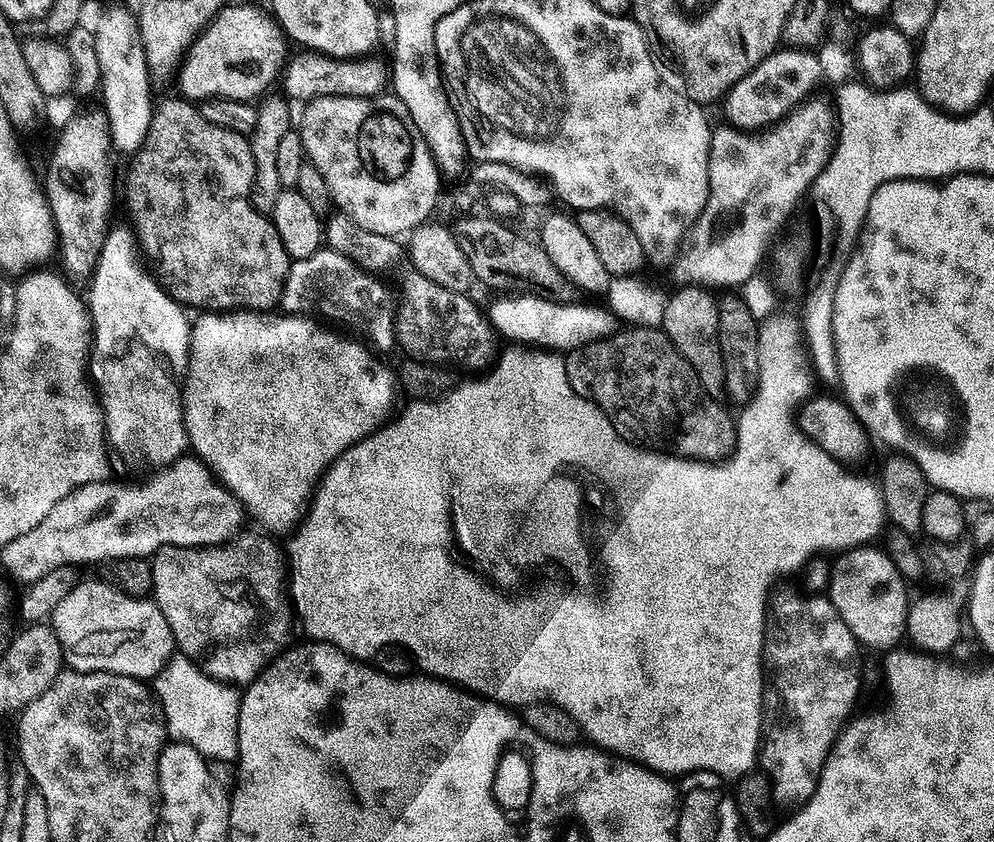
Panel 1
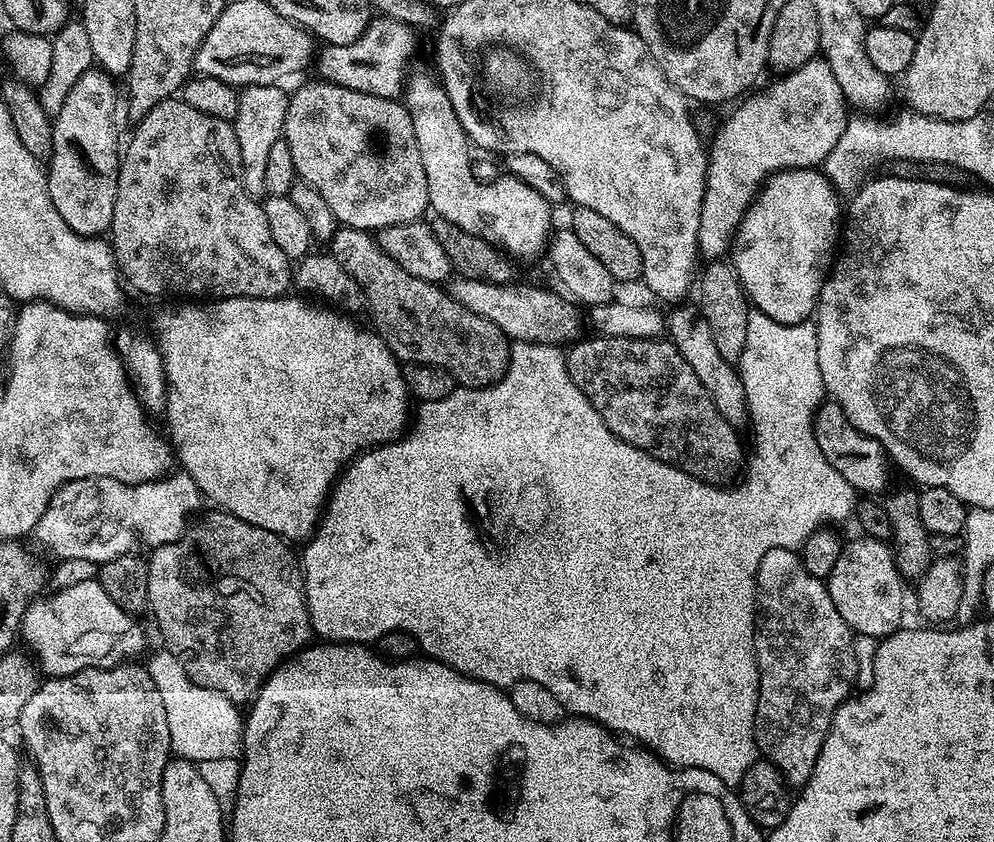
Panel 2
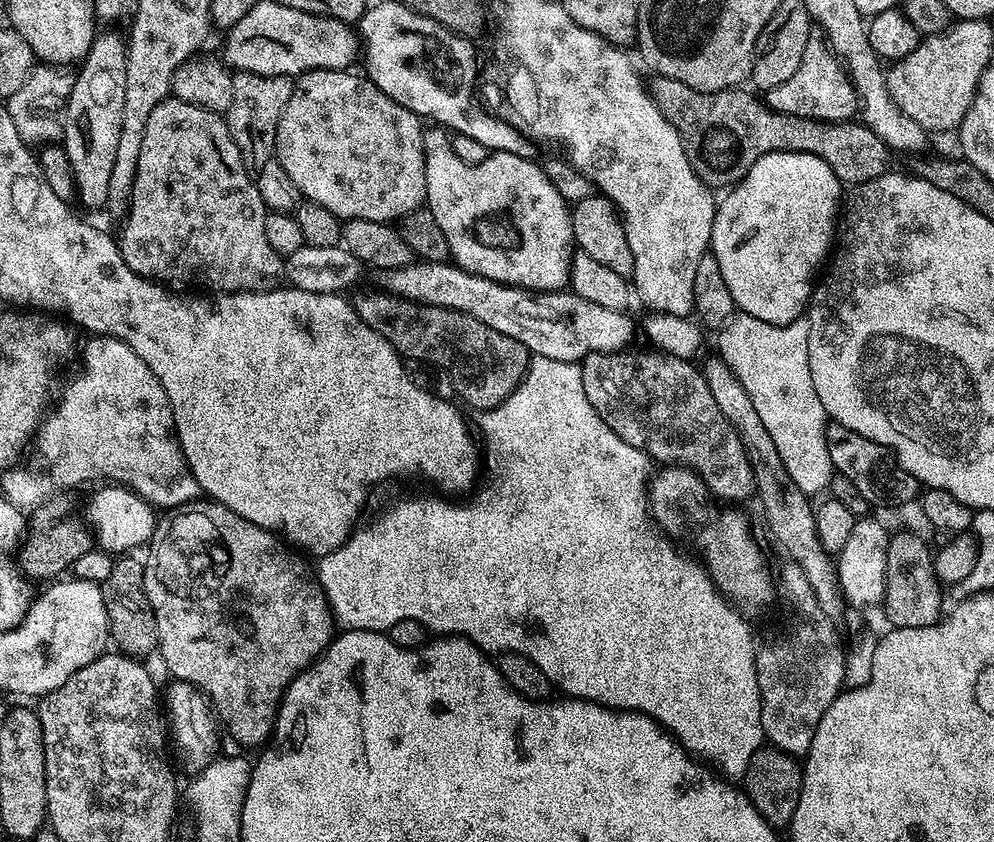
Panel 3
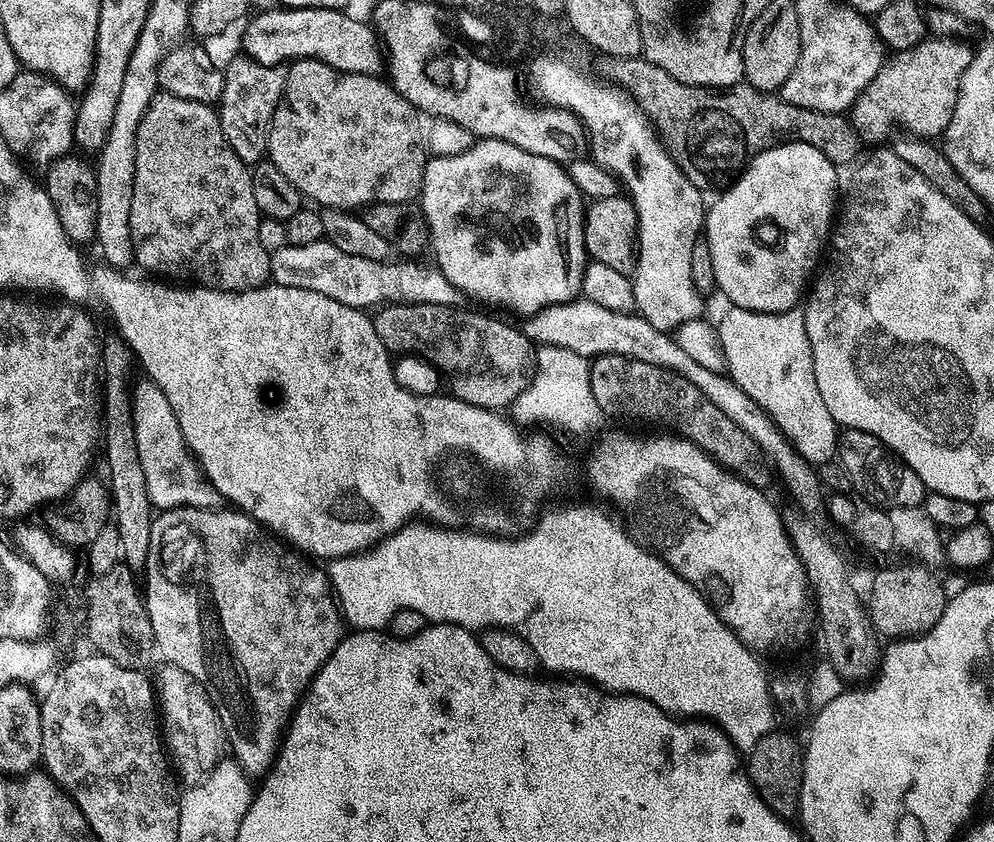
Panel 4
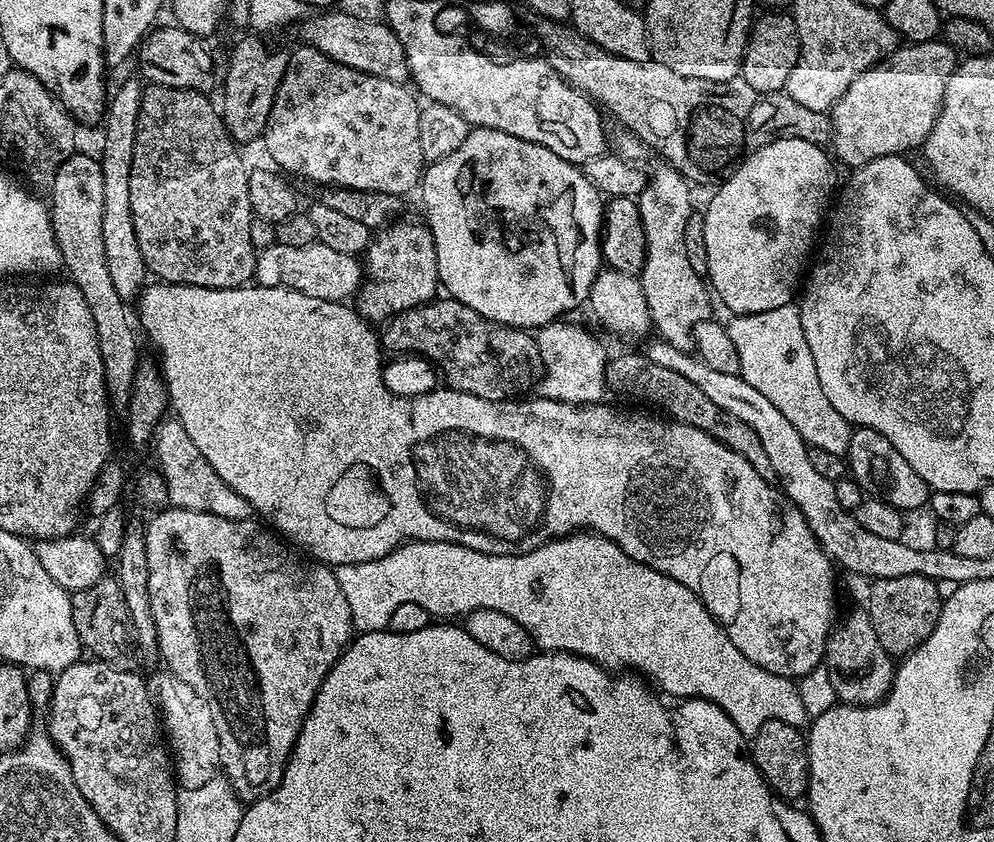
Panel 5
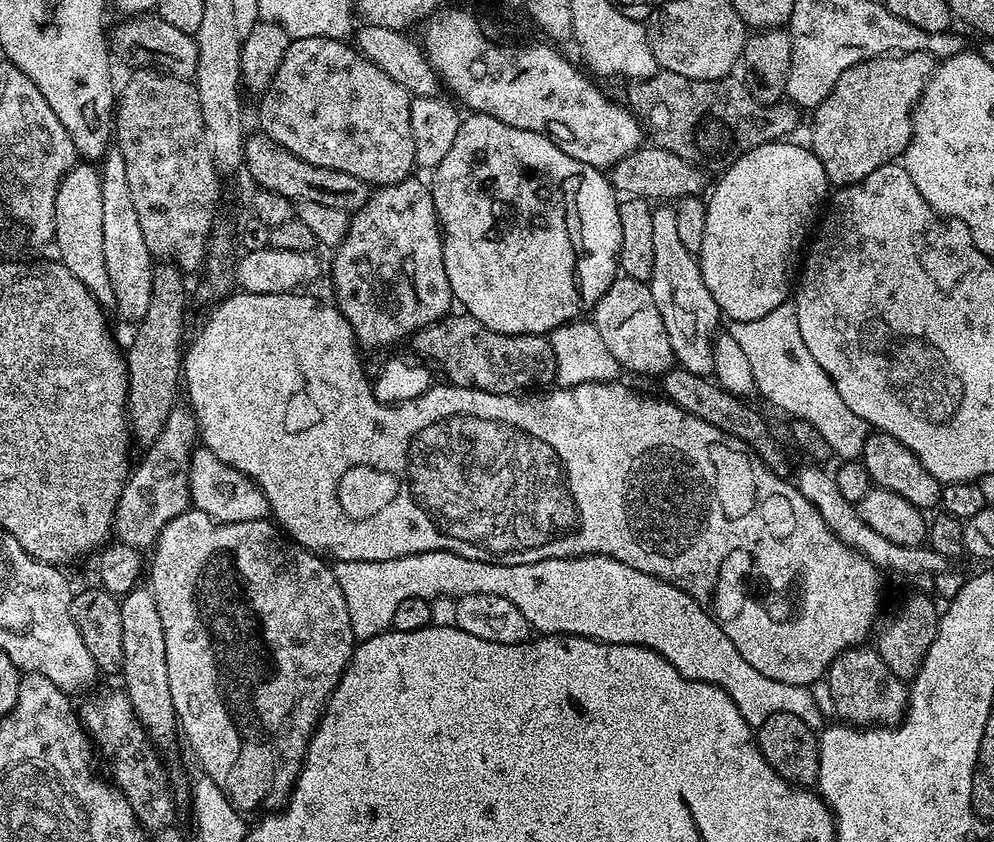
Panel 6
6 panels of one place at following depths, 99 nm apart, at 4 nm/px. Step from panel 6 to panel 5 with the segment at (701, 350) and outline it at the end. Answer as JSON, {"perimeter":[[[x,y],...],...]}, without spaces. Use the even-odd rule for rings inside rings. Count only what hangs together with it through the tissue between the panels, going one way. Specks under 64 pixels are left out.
{"perimeter":[[[671,166],[660,167],[664,168],[651,173],[648,185],[638,197],[646,230],[646,262],[639,280],[652,315],[652,328],[660,331],[657,332],[659,339],[670,342],[670,346],[678,346],[682,352],[691,353],[694,348],[692,335],[703,320],[709,319],[713,297],[709,285],[694,274],[686,258],[686,226],[694,215],[692,196],[688,193],[689,181]]]}

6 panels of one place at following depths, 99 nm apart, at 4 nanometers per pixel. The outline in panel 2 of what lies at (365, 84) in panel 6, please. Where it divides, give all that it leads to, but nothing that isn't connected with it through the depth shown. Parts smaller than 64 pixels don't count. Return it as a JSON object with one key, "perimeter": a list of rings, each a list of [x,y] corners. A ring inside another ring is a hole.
{"perimeter":[[[313,78],[309,84],[302,85],[296,93],[293,91],[289,95],[282,139],[286,142],[286,146],[290,146],[290,158],[294,158],[294,170],[297,177],[303,183],[314,186],[314,190],[318,190],[318,194],[322,194],[326,206],[330,206],[330,214],[334,214],[337,225],[345,228],[379,230],[420,220],[423,212],[429,211],[426,170],[422,170],[422,154],[418,154],[418,142],[414,142],[414,122],[410,120],[408,109],[399,99],[387,100],[374,94],[362,94],[358,90],[350,90],[346,86],[331,84],[328,80]]]}

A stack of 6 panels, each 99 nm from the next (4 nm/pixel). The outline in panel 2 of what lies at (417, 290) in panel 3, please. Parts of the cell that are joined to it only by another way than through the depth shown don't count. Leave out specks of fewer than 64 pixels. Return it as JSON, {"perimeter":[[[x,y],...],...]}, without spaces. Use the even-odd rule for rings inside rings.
{"perimeter":[[[456,276],[447,285],[446,291],[460,305],[471,313],[485,317],[515,343],[536,343],[560,346],[575,341],[580,335],[579,307],[561,293],[547,292],[532,284],[491,284],[485,280],[475,280]],[[453,283],[453,284],[452,284]],[[452,284],[452,285],[451,285]]]}

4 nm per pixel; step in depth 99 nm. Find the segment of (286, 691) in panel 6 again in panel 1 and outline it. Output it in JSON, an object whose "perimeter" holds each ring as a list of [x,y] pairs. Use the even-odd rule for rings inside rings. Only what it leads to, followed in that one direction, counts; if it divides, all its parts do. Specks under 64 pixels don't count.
{"perimeter":[[[233,535],[232,539],[220,544],[210,544],[203,548],[187,548],[186,546],[166,545],[160,548],[156,555],[151,557],[152,566],[152,590],[151,599],[155,600],[158,610],[162,610],[162,618],[166,618],[166,626],[170,626],[170,634],[174,638],[178,652],[203,669],[204,673],[220,680],[224,684],[233,686],[247,686],[260,677],[261,672],[267,668],[271,660],[275,660],[285,648],[289,647],[292,636],[292,624],[294,628],[294,605],[290,599],[290,584],[286,579],[286,556],[272,539],[264,536],[240,536]]]}

